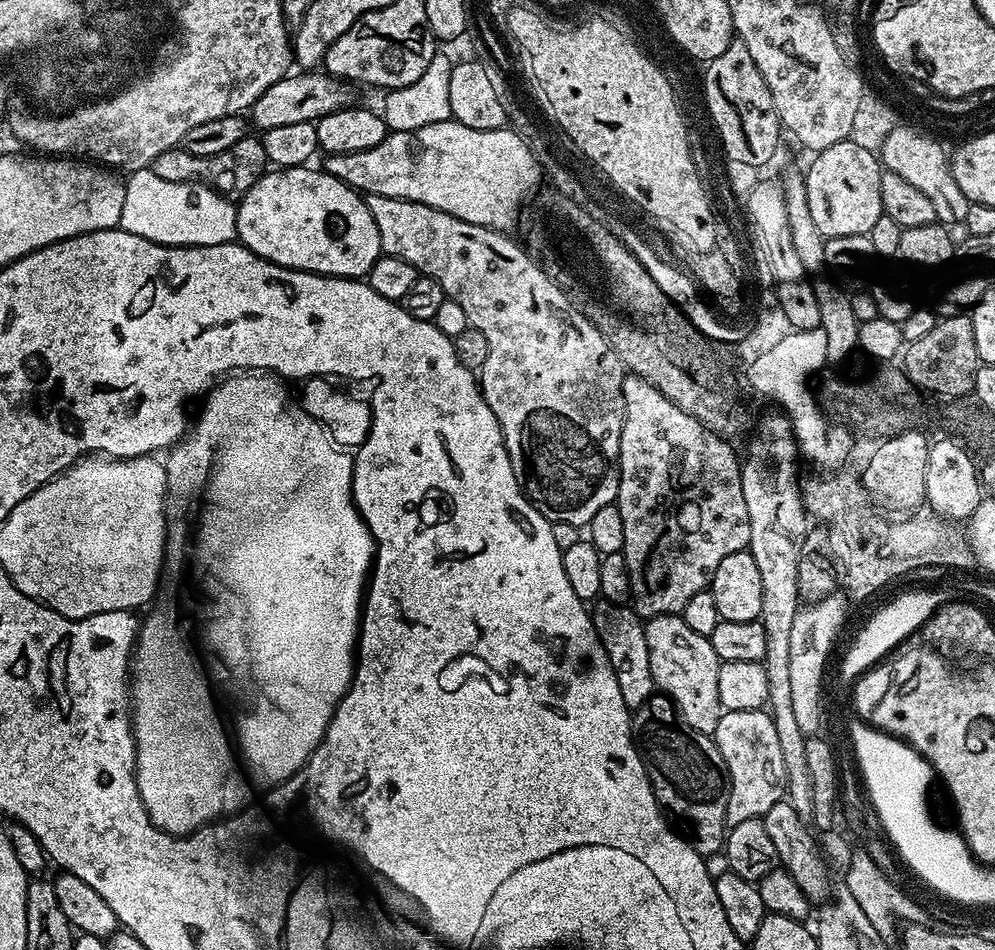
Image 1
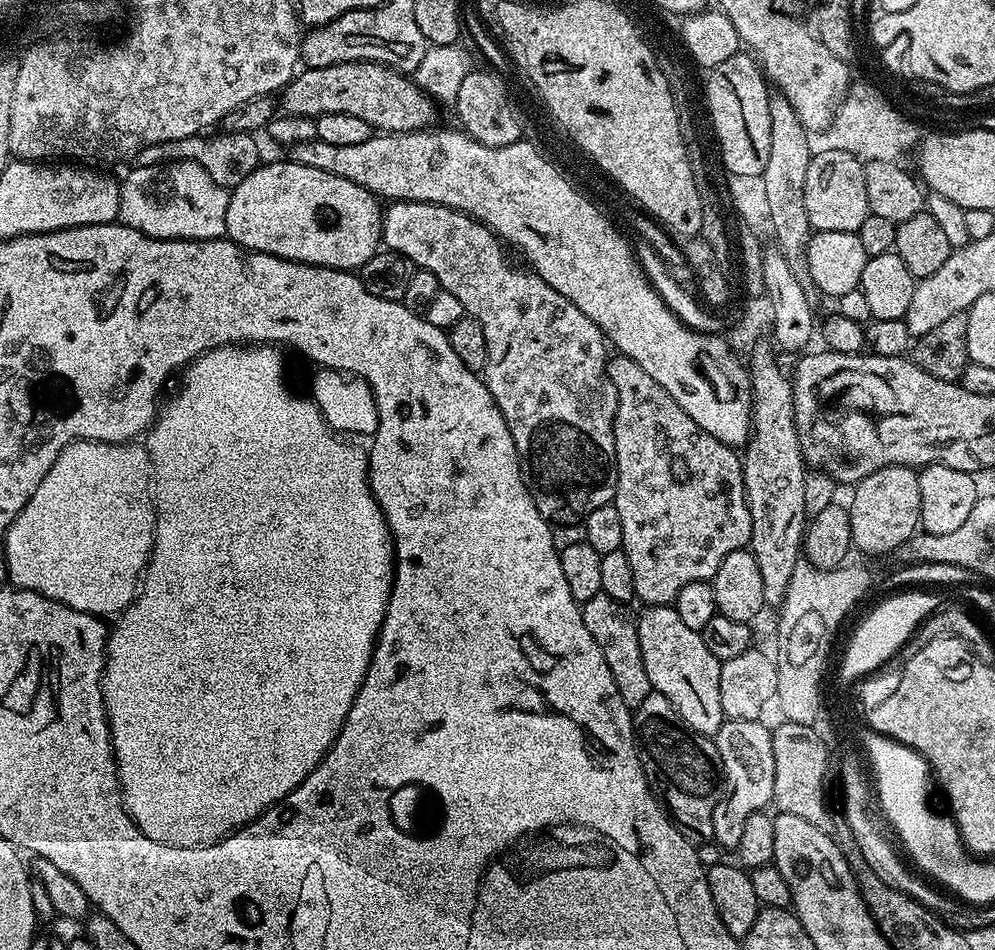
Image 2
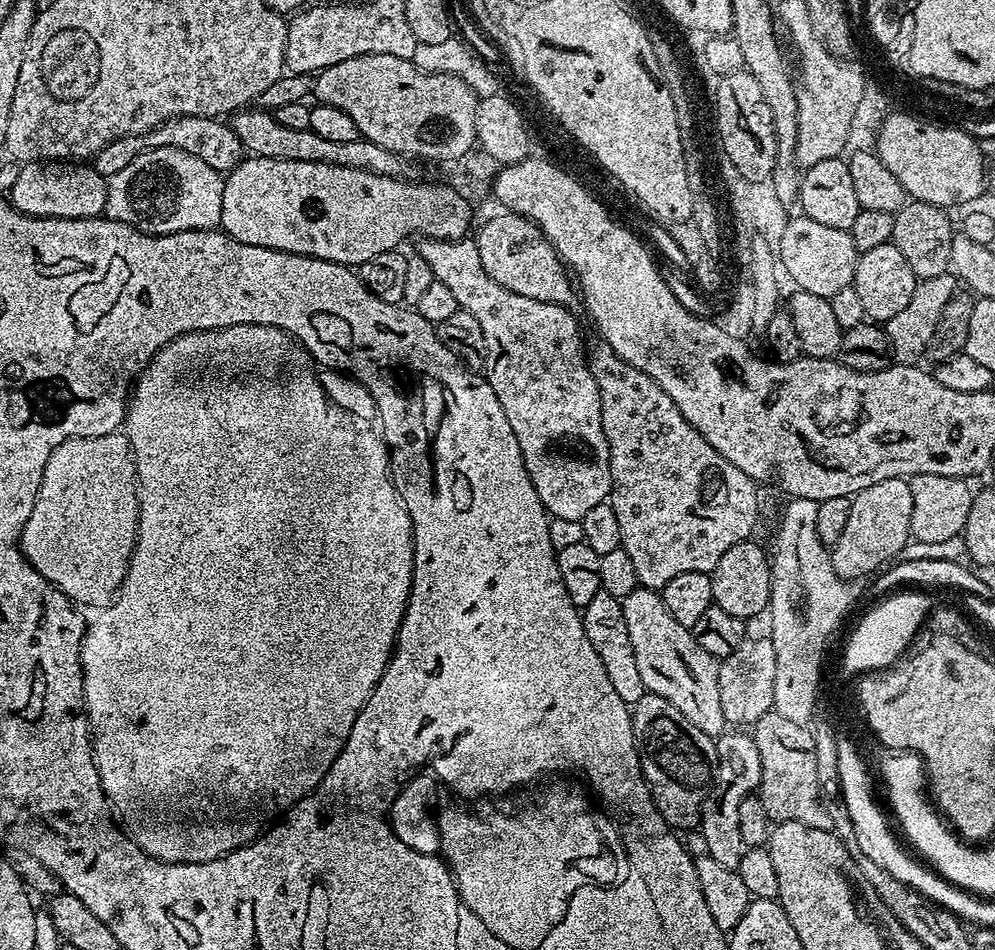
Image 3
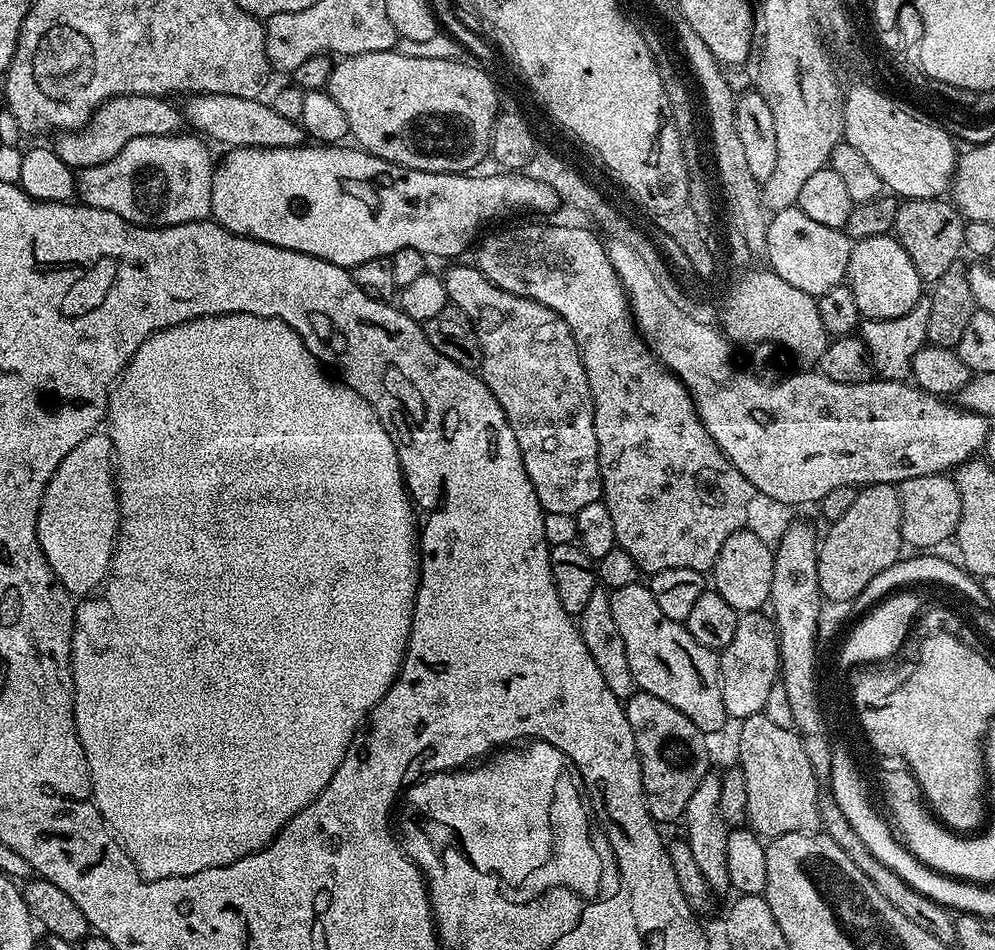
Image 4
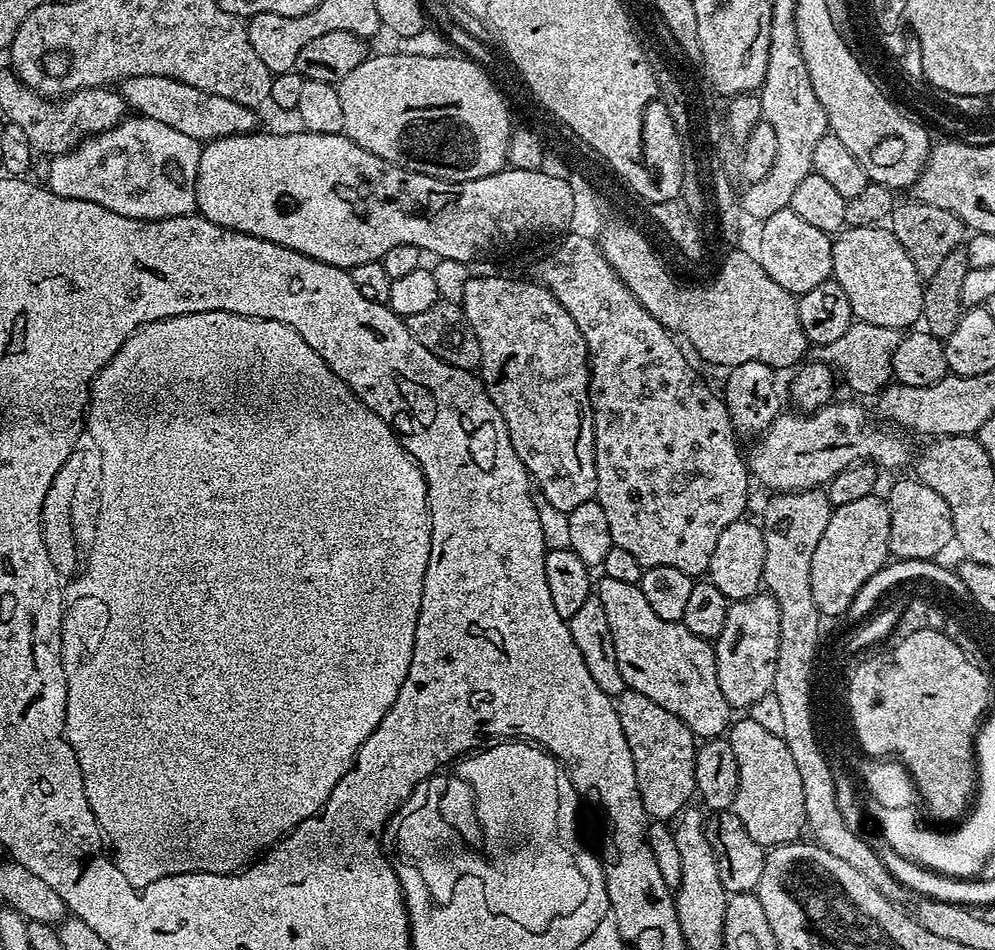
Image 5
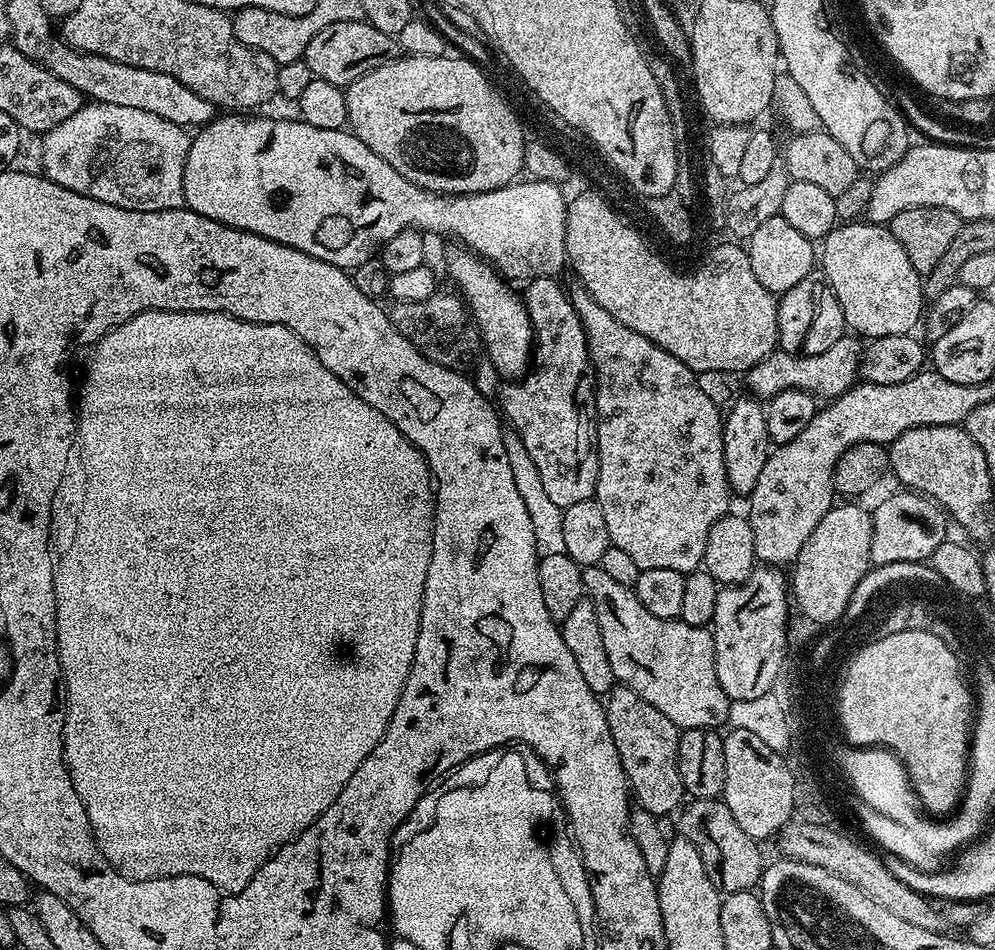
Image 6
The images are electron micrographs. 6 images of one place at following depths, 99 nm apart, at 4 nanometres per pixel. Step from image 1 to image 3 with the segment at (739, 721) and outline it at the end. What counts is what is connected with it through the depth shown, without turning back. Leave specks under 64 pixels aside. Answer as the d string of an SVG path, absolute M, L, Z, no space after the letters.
M728 730L716 740L716 778L700 811L698 833L704 839L706 855L722 866L739 869L746 845L738 830L738 806L742 798L753 795L759 789L762 778L762 758L758 758L758 746L744 730Z

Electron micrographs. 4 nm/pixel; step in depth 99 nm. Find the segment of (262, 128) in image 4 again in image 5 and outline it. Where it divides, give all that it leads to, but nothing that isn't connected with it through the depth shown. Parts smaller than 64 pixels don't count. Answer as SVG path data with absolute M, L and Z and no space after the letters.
M158 74L126 78L122 82L122 95L133 113L154 118L154 122L166 122L166 126L201 142L227 136L246 136L258 128L257 109L247 108L242 106L242 102L234 102L218 94L206 94L206 90L198 90L198 86L186 86L186 82L178 82L178 78L166 78Z

